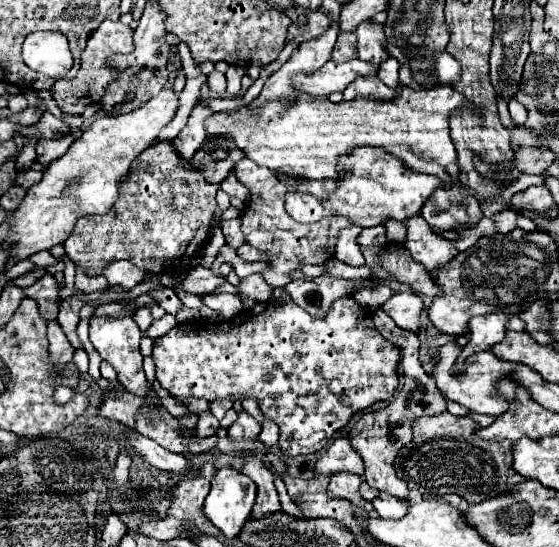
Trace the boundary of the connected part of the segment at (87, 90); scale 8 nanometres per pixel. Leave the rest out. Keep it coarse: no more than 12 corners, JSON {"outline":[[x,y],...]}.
{"outline":[[105,20],[87,40],[75,78],[53,98],[69,114],[99,102],[113,72],[107,58],[133,50],[133,30]]}

